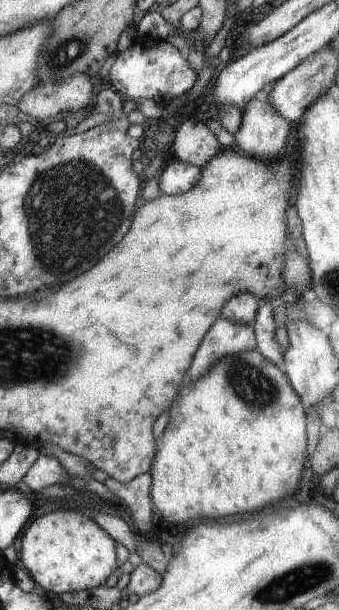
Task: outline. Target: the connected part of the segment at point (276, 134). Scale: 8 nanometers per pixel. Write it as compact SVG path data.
M262 94L252 98L242 110L242 123L234 134L236 147L252 157L268 161L287 157L285 150L287 144L292 144L293 127L285 117L278 115L267 94Z

